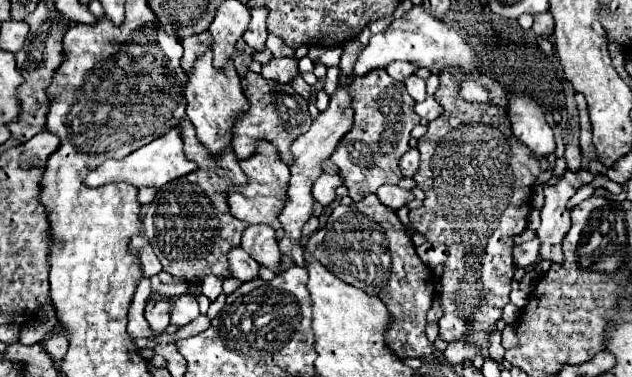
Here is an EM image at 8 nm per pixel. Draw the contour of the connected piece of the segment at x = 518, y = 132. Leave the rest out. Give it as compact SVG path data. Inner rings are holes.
M509 96L507 118L513 134L525 142L535 156L549 156L555 150L553 128L545 122L541 106L531 96Z

